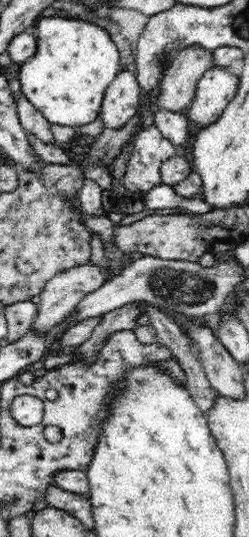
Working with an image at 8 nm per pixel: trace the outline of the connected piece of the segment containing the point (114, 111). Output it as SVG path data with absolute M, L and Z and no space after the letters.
M124 69L115 76L105 91L99 113L105 128L119 130L136 116L140 104L140 92L135 73Z

